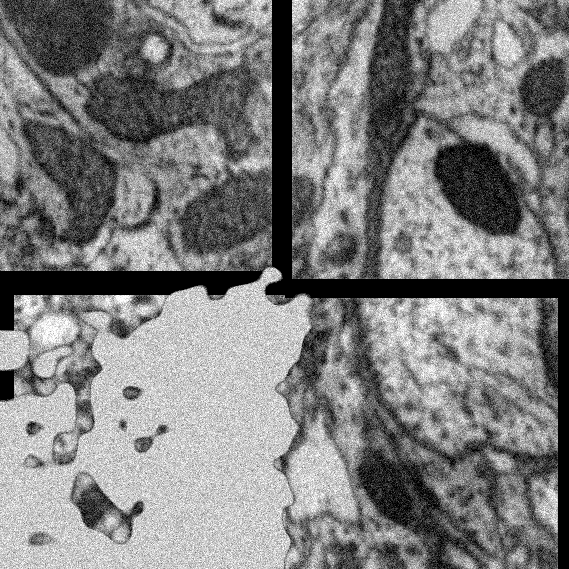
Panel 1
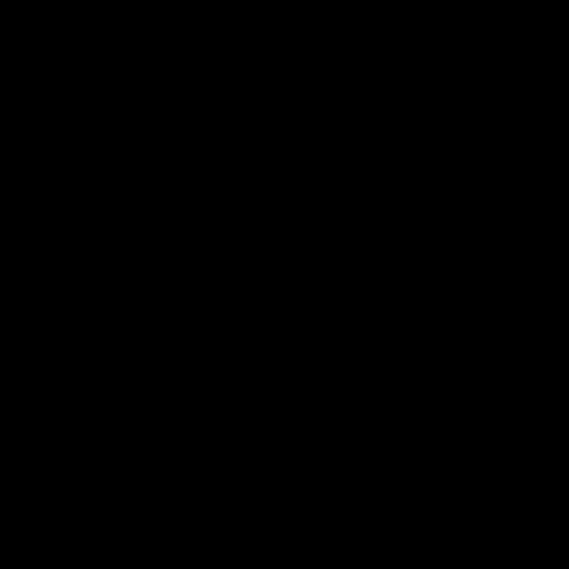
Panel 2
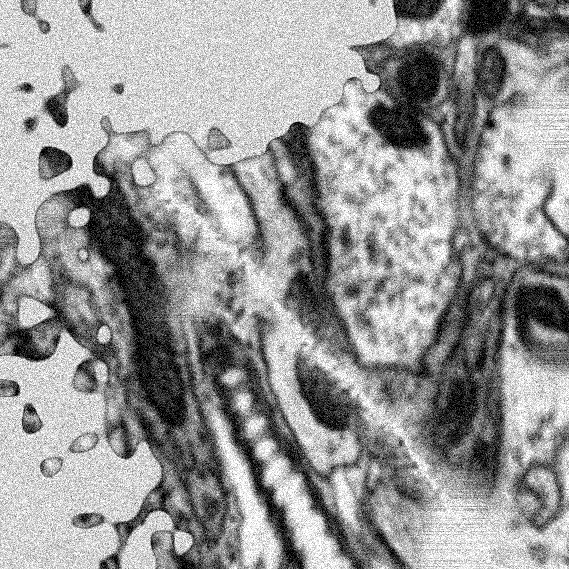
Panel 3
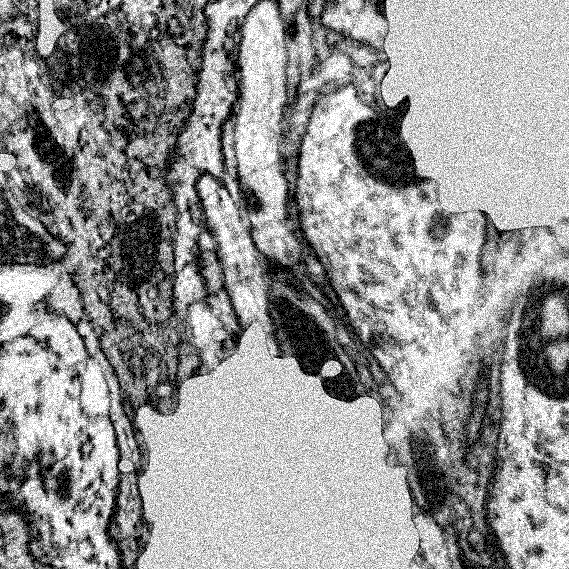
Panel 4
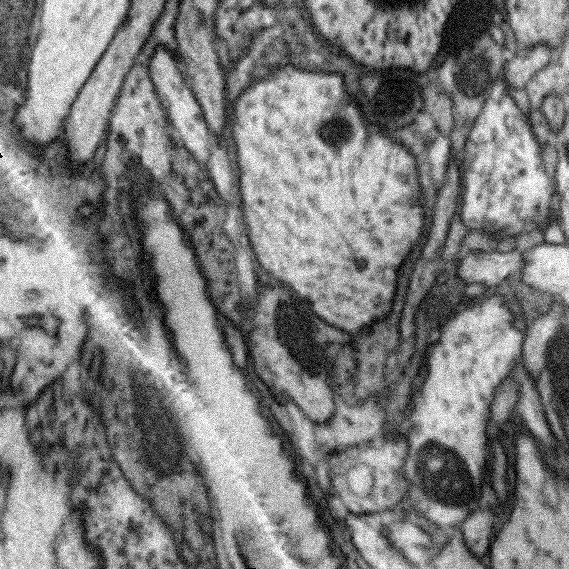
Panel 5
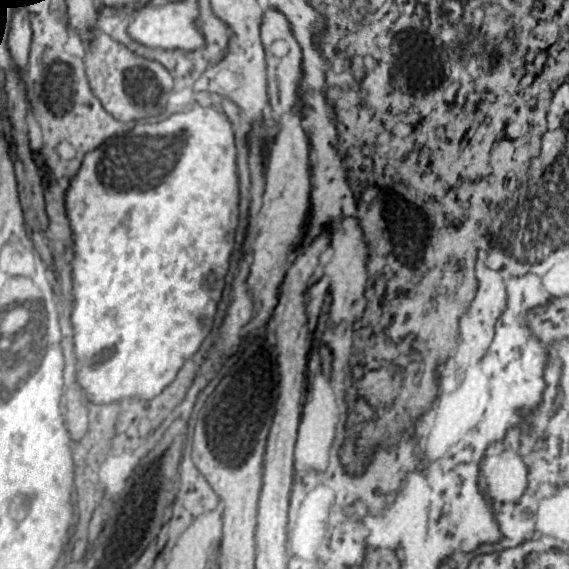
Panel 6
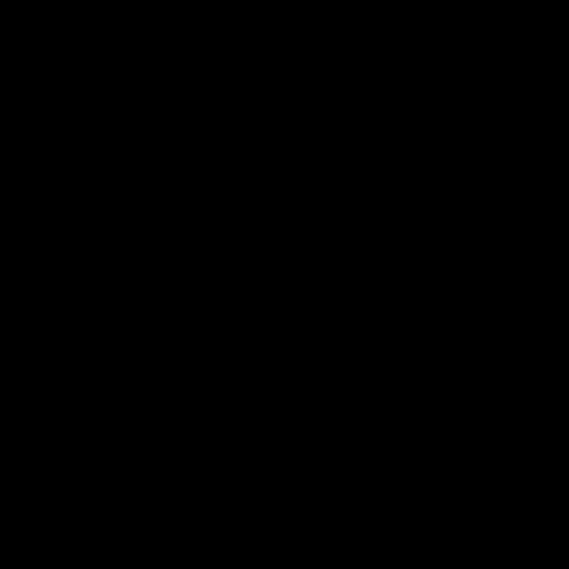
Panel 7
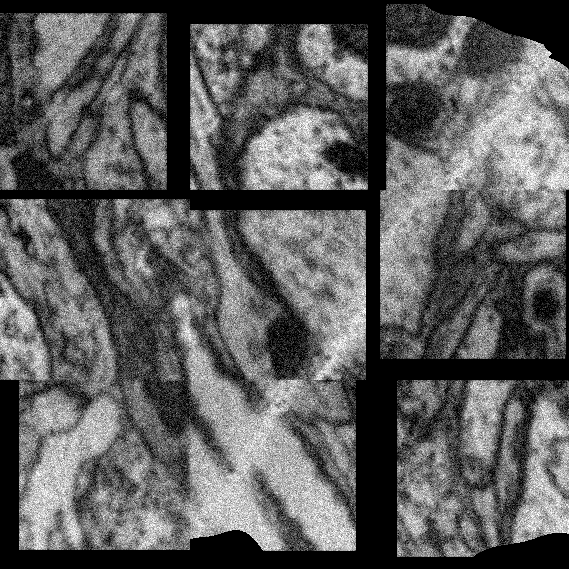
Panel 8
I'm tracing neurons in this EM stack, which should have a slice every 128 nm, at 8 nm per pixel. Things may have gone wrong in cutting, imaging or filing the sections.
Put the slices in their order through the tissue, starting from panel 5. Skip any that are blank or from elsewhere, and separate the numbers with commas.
5, 8, 3, 4, 6, 1

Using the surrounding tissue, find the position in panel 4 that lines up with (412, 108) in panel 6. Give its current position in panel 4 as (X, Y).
(145, 115)

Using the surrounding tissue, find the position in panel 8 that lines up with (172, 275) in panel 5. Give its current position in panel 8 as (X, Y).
(168, 294)

